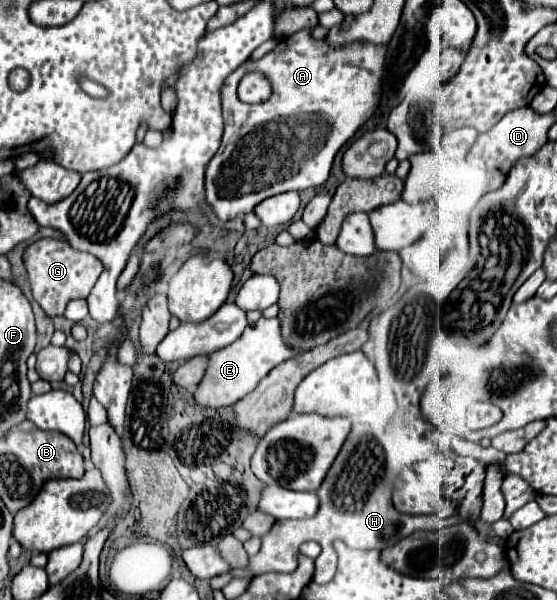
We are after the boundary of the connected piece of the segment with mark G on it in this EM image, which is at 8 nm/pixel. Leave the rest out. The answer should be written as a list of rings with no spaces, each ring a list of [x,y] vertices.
[[[51,237],[33,241],[23,253],[23,263],[25,263],[29,279],[31,279],[33,299],[43,307],[43,311],[49,317],[63,315],[65,305],[71,299],[89,297],[93,285],[97,283],[97,279],[103,271],[103,265],[95,255],[73,249],[65,239],[51,239]]]

